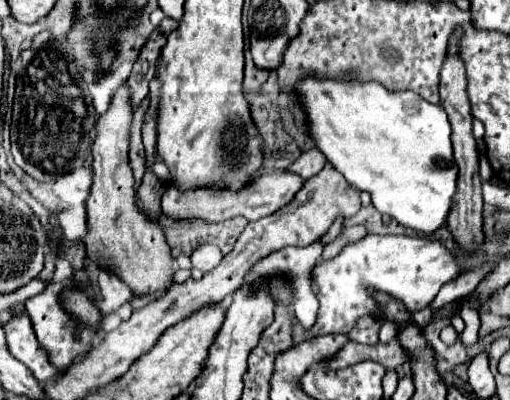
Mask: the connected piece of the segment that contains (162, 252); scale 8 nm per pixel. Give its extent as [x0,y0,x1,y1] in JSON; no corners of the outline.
[86,85,172,297]

